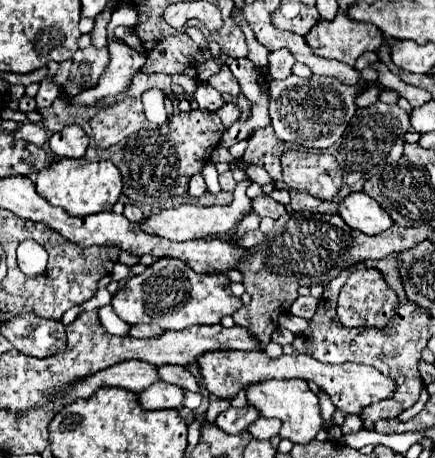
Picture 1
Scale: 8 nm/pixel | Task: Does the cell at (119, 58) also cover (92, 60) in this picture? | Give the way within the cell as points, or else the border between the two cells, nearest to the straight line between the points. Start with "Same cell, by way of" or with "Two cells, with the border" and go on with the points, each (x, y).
Two cells, with the border (62, 89), (70, 95), (77, 95), (90, 87), (95, 87), (109, 63), (107, 47)

